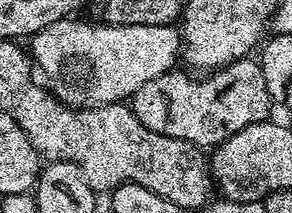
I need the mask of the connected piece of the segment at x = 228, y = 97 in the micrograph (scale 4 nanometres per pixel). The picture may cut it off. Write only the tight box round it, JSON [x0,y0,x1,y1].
[130,59,273,150]

